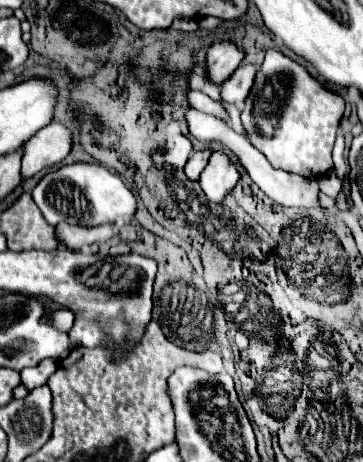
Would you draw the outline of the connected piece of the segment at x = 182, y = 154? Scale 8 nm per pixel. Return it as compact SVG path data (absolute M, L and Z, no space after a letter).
M174 134L172 138L168 138L166 142L166 156L158 156L158 152L154 154L154 164L166 164L172 168L182 168L192 152L192 142L188 136L184 134Z

